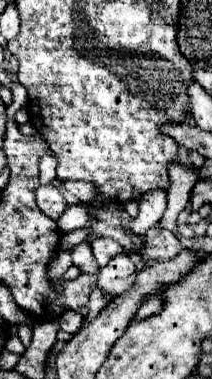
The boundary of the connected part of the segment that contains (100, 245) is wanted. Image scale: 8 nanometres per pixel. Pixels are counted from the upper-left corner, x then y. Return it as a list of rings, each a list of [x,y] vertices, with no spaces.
[[[98,237],[98,239],[92,241],[92,253],[94,253],[94,257],[96,257],[96,261],[98,261],[100,267],[104,267],[112,257],[120,255],[122,251],[124,251],[122,245],[116,243],[110,237]]]

